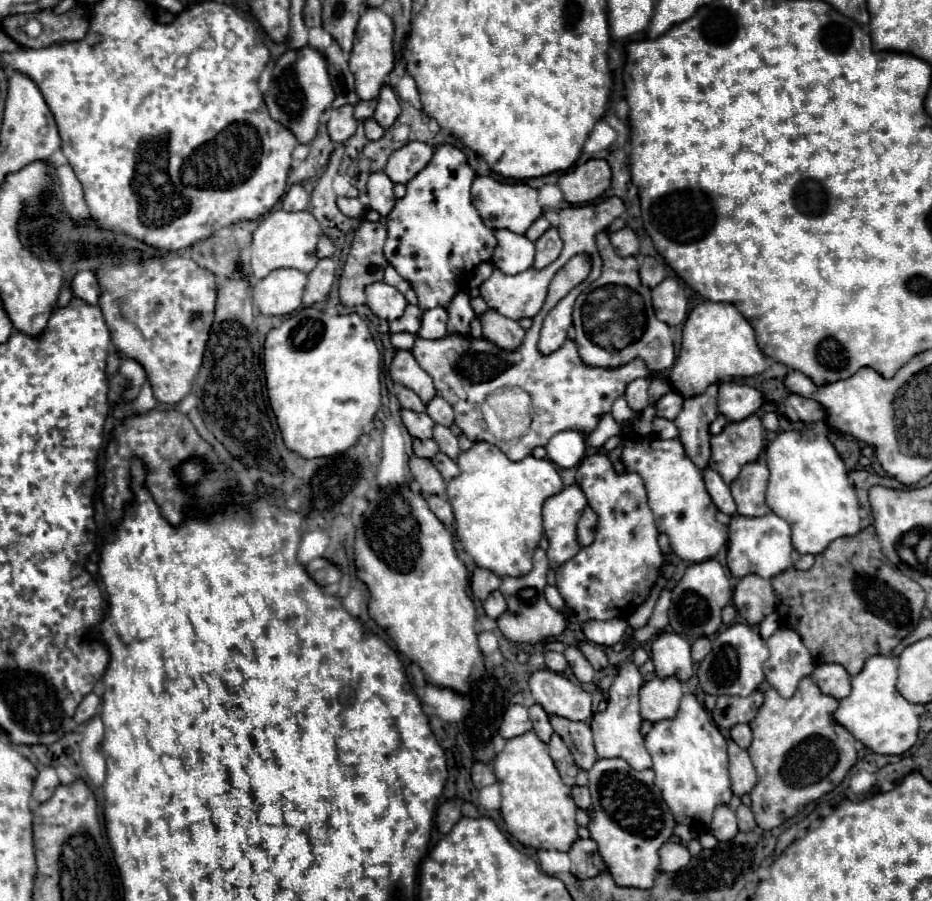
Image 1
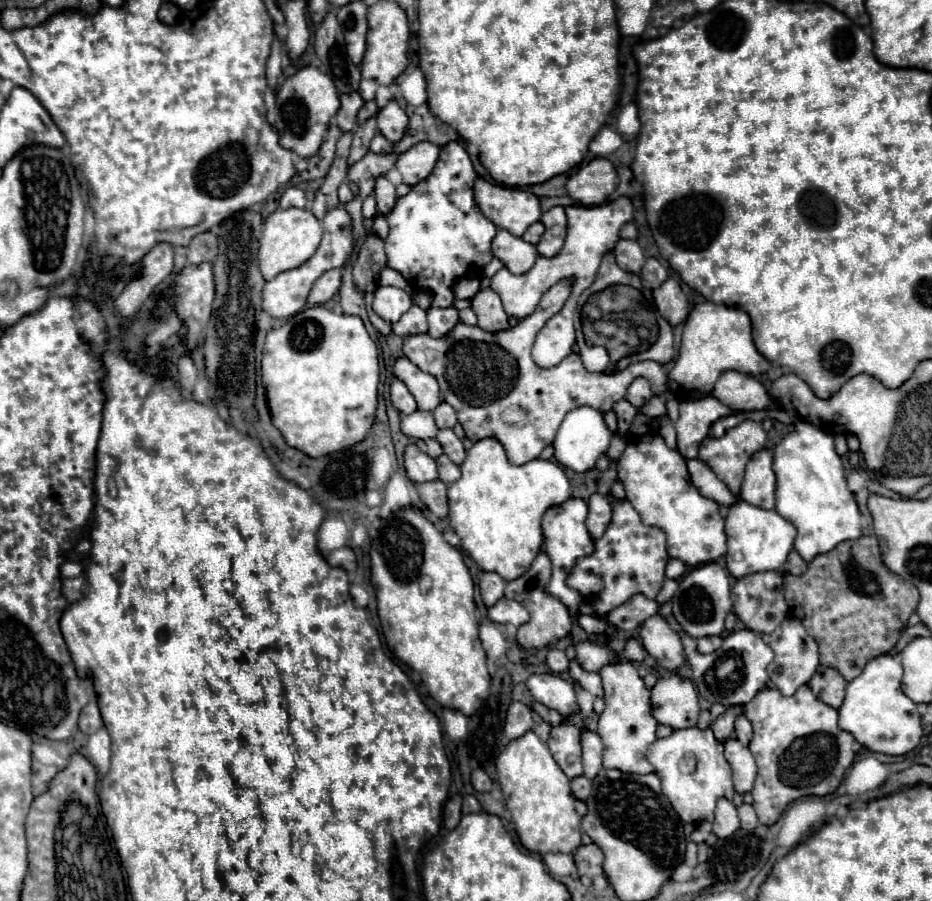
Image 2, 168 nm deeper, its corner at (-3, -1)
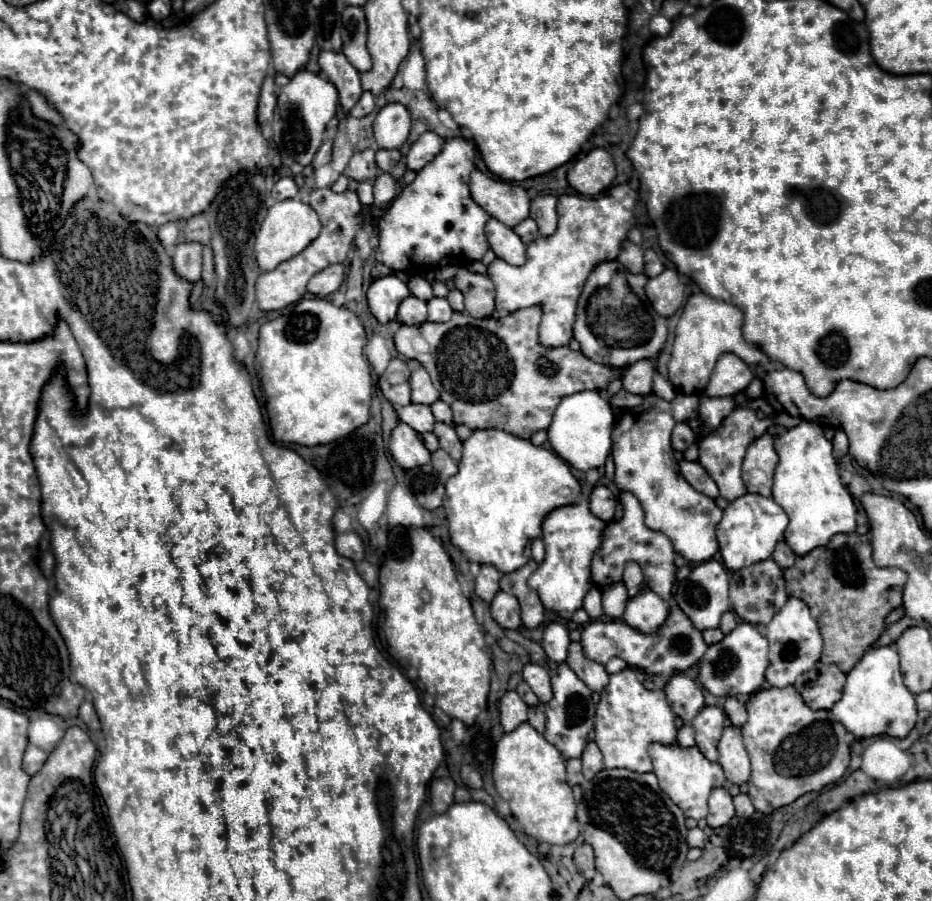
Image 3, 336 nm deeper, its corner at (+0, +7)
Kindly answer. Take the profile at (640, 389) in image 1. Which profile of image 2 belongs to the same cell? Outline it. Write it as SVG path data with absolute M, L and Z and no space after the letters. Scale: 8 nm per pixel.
M637 378L637 380L633 380L631 386L627 388L625 400L629 400L637 410L641 410L651 396L653 396L653 392L651 392L649 382L647 382L645 378Z

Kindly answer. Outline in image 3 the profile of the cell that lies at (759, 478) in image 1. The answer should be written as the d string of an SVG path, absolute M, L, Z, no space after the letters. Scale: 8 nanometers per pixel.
M762 434L748 446L742 464L742 478L748 492L756 492L762 496L770 496L772 476L778 464L778 454L772 448L772 434Z

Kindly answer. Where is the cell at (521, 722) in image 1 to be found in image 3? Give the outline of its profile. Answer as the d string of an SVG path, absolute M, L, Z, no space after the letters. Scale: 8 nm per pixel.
M506 692L500 700L500 724L506 732L512 732L522 722L526 722L528 706L522 702L522 698L516 692Z

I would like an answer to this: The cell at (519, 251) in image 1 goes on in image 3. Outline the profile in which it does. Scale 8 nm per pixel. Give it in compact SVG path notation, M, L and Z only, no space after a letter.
M490 218L486 224L486 238L490 242L490 248L498 258L512 266L522 266L526 262L526 246L516 236L512 228L506 224L500 224L496 218Z

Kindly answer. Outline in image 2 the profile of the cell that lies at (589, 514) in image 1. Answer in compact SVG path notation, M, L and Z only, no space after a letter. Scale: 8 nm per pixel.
M595 492L589 498L589 514L587 514L587 520L585 520L591 538L593 540L601 538L605 528L609 526L609 522L611 522L611 504L607 502L607 496Z

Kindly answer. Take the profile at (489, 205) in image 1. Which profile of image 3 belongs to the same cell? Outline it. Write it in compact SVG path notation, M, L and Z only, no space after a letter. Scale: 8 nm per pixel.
M474 170L470 174L472 200L502 224L514 228L528 218L530 198L516 182L504 182Z

